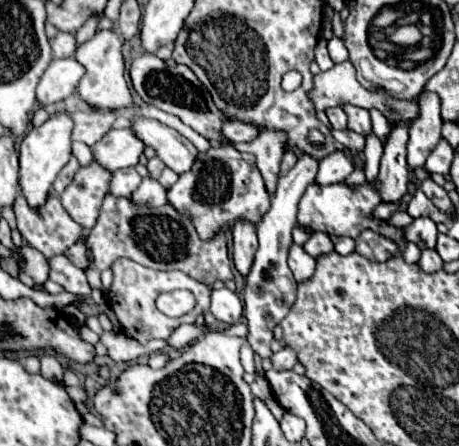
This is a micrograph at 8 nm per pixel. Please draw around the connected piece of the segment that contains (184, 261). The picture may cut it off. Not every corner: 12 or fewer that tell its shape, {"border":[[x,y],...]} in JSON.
{"border":[[106,195],[86,233],[88,283],[120,257],[234,279],[224,229],[198,237],[168,203]]}

